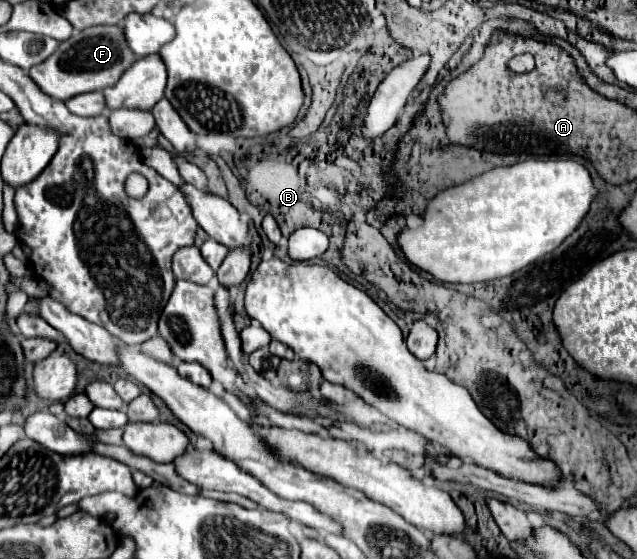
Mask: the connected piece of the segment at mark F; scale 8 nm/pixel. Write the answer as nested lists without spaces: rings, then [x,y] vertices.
[[[92,25],[82,31],[74,31],[68,41],[62,41],[52,57],[42,65],[34,65],[28,75],[36,85],[54,99],[68,101],[80,93],[102,91],[122,77],[122,73],[136,61],[136,55],[126,43],[124,31],[118,25]]]

